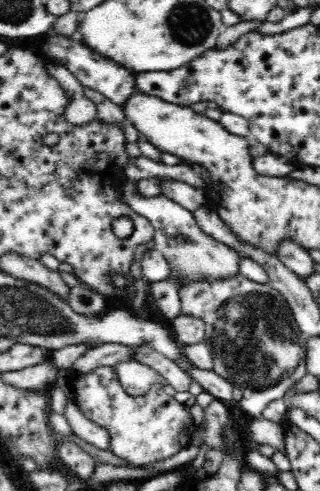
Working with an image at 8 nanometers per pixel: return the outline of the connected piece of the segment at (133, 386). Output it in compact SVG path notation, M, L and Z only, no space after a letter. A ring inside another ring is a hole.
M123 360L123 362L119 362L119 364L116 364L114 367L121 387L123 387L125 393L131 395L131 397L145 395L152 384L158 383L162 387L169 384L166 378L159 374L159 372L137 360Z

